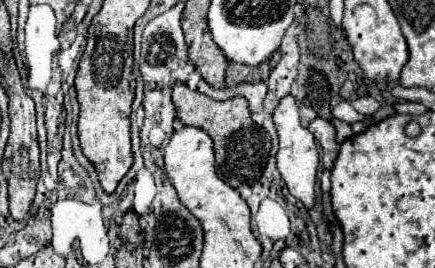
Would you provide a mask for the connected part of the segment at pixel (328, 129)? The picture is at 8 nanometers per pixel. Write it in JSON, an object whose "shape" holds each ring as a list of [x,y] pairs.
{"shape":[[[316,118],[310,126],[308,126],[308,130],[314,134],[314,138],[316,138],[316,142],[322,146],[322,150],[324,150],[324,154],[322,154],[322,164],[326,166],[326,168],[332,168],[332,164],[334,164],[334,158],[336,158],[336,154],[338,154],[338,144],[336,144],[336,130],[334,130],[334,126],[328,122],[328,120],[324,120],[324,118]]]}

